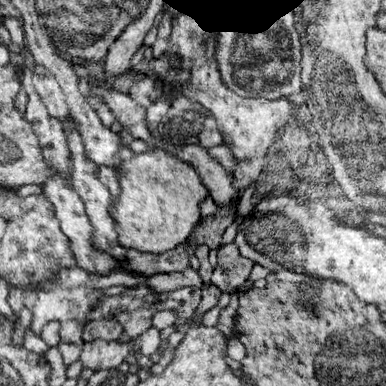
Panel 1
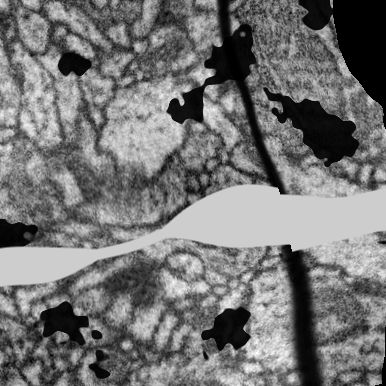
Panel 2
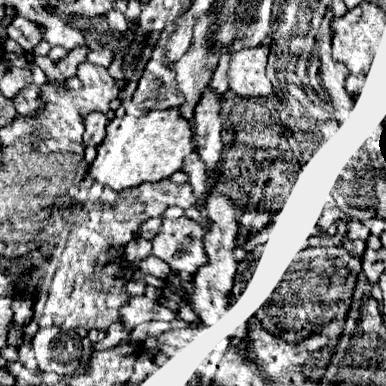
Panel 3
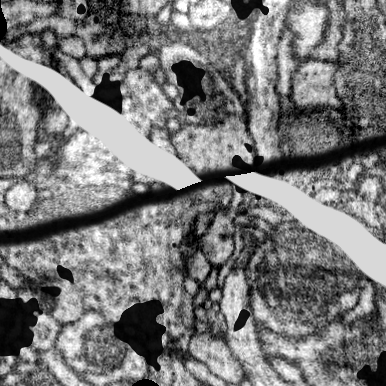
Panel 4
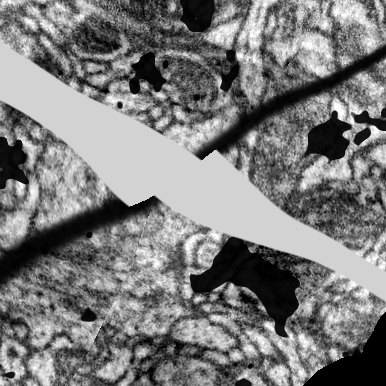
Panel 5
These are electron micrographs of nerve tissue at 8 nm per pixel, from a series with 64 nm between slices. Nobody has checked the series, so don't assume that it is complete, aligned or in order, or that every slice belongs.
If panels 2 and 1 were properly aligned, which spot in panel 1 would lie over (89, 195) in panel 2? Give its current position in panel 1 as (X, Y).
(112, 251)

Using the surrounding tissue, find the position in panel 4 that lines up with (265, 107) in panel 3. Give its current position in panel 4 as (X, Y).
(325, 115)

